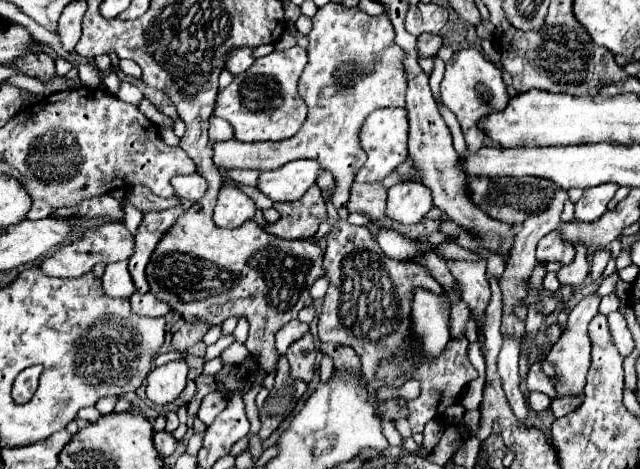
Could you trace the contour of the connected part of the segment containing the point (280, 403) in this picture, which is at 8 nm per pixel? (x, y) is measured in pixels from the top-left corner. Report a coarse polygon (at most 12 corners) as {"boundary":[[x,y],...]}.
{"boundary":[[286,356],[278,360],[274,388],[260,410],[266,440],[292,414],[308,388],[290,380]]}

